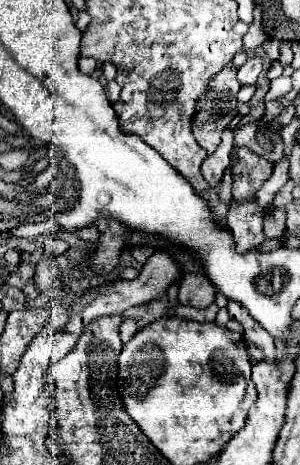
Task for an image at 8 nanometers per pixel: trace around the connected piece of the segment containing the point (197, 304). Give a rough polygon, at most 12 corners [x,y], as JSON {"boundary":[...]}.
{"boundary":[[185,274],[180,304],[208,308],[216,288],[204,274]]}

